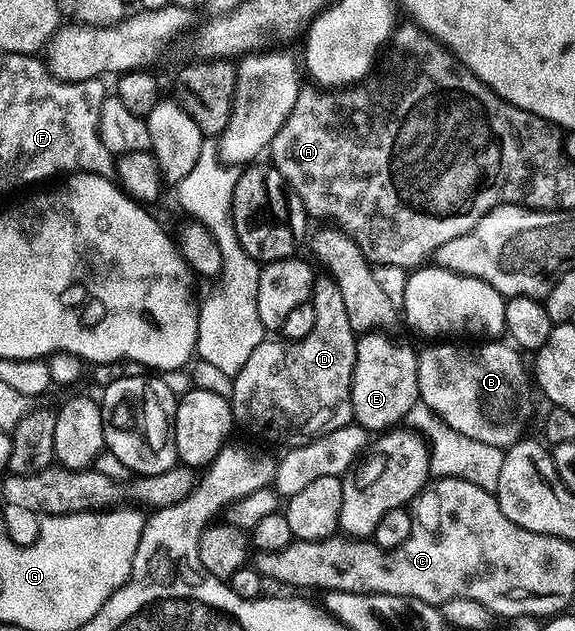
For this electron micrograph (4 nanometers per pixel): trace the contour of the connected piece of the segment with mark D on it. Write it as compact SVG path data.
M327 276L317 277L312 286L311 304L314 308L314 332L297 342L279 340L280 342L271 342L271 340L262 341L258 344L246 364L242 365L241 370L231 379L232 394L230 401L232 403L232 416L237 427L245 426L252 434L261 434L268 442L281 442L281 447L291 448L301 446L307 442L313 442L315 438L326 436L338 428L349 425L353 421L352 417L352 377L354 376L354 360L356 359L356 340L357 331L350 328L350 319L346 317L346 303L342 300L342 292L338 292L338 286L334 284L332 278Z

